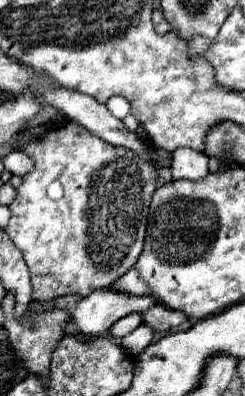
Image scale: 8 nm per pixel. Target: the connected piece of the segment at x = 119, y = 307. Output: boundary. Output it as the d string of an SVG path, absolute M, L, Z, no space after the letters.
M108 287L98 289L84 297L74 313L74 329L76 333L96 339L100 335L106 335L106 331L122 317L130 313L142 313L148 307L152 307L156 299L150 299L150 295L144 297L132 297L132 295L118 295L116 291L110 291Z

